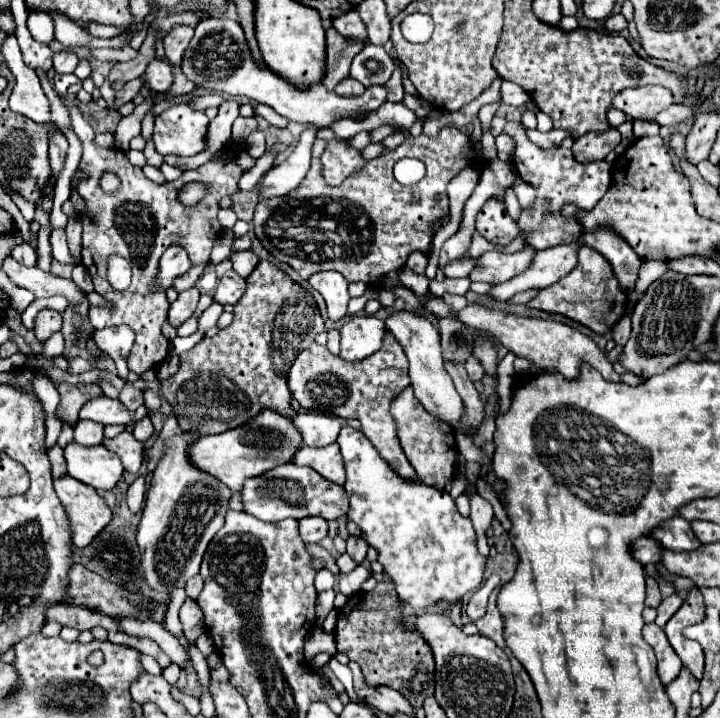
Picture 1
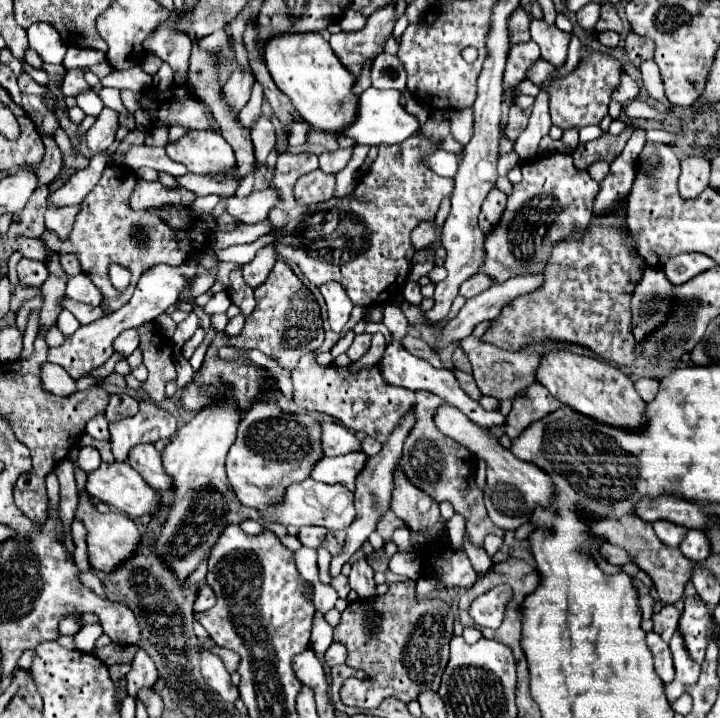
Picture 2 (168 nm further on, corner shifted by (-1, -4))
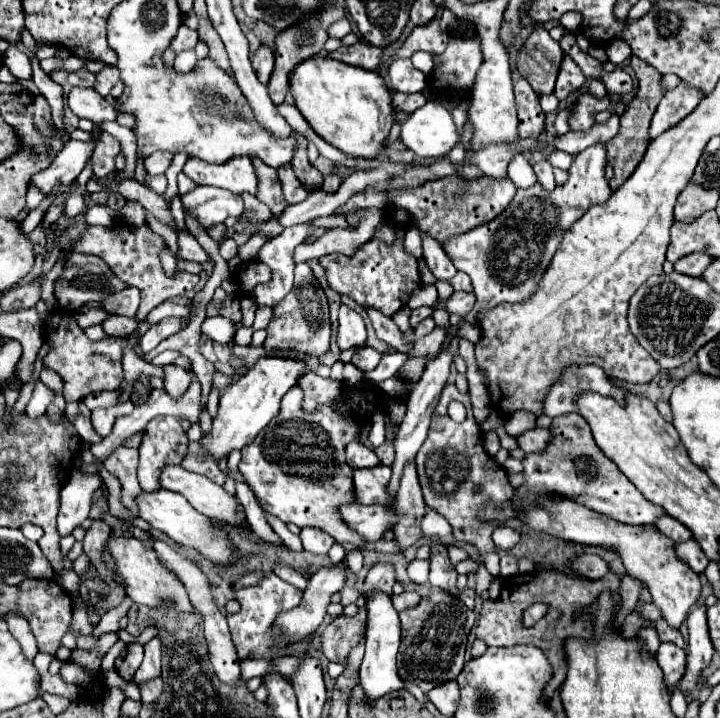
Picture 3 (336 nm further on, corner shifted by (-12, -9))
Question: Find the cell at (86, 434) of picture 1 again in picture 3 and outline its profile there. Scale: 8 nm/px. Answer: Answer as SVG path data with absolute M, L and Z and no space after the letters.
M80 468L70 474L70 480L62 488L62 506L58 512L60 536L70 534L78 524L88 518L94 490L102 488L104 480L100 474L84 474Z

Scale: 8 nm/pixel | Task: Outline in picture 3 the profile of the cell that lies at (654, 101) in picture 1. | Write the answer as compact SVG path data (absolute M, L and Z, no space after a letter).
M616 68L616 70L608 72L608 74L602 72L600 78L606 84L608 94L612 94L614 98L626 98L628 94L634 92L634 82L632 82L630 74L624 72L622 68Z

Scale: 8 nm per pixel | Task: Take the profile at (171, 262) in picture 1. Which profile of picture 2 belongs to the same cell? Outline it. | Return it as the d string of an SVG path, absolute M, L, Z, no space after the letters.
M193 263L179 265L177 269L173 269L169 265L157 265L157 267L147 269L141 275L141 279L139 279L139 283L135 287L135 293L133 293L131 301L125 307L121 307L121 309L93 321L93 325L81 325L73 335L65 337L65 343L61 347L49 349L47 361L55 363L55 365L61 365L71 375L71 379L75 379L75 381L89 375L93 369L101 367L115 353L113 341L123 331L135 329L135 327L139 327L143 323L149 323L149 321L155 321L157 315L161 315L169 305L173 305L179 299L181 291L195 277L195 273L197 273L197 267Z

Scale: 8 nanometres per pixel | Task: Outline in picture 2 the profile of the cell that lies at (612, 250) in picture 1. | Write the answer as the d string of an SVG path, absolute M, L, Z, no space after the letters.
M635 129L623 153L611 163L609 175L599 183L601 189L597 193L595 209L593 209L595 215L603 215L605 211L609 211L613 205L617 205L629 195L633 179L635 179L635 163L645 143L647 143L645 129Z

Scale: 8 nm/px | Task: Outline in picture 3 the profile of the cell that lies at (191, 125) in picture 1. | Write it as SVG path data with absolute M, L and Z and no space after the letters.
M188 158L184 174L196 184L220 186L234 194L256 194L256 174L250 158L232 158L232 162L224 164L208 164L200 158Z

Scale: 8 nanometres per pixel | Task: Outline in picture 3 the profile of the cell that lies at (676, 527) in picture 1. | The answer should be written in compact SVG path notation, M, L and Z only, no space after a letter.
M662 516L662 518L656 522L656 528L658 528L662 534L666 534L668 538L672 538L676 544L686 542L686 540L692 538L692 532L690 532L682 522L678 522L678 520L672 518L672 516Z

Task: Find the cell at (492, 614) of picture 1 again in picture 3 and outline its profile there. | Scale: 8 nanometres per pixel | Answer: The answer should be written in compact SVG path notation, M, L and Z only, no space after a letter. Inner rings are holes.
M542 570L542 572L534 572L534 574L516 574L512 578L506 578L502 584L504 584L502 592L496 600L484 600L482 602L482 610L480 610L480 618L478 618L478 626L476 626L476 636L482 638L488 646L534 644L540 650L544 650L544 654L552 666L552 678L544 686L542 698L550 700L552 694L558 690L558 686L562 684L562 678L566 676L566 660L564 660L564 650L562 650L564 640L570 636L586 638L590 634L588 622L584 624L582 618L578 622L574 622L574 612L580 610L582 606L592 604L602 590L616 590L618 592L620 578L610 570L602 580L584 582L584 580L568 578L566 574L560 574L560 572ZM532 602L546 602L548 612L538 624L534 624L532 628L524 628L520 624L518 616Z

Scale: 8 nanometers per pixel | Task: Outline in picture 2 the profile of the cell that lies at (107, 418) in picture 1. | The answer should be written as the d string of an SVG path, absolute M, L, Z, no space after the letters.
M141 401L139 413L135 417L111 423L109 431L111 431L111 445L115 459L127 461L129 451L135 445L169 439L177 431L177 421L173 415L163 411L155 403Z

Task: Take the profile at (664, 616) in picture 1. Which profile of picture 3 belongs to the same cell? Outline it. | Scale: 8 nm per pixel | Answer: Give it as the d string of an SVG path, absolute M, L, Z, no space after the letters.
M660 618L656 622L656 630L658 630L658 636L662 642L674 642L676 646L684 648L686 642L684 642L684 636L680 634L680 630L672 630L672 626L668 626L668 622L664 622L664 618Z

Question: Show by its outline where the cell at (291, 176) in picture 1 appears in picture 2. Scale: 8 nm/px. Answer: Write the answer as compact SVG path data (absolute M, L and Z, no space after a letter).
M273 187L265 191L253 191L247 199L231 197L225 203L225 211L237 221L237 223L257 223L263 221L269 213L269 209L279 201L277 191Z

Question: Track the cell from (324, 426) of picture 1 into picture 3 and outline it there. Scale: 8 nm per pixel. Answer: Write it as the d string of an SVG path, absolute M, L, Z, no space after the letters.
M350 442L346 446L346 458L348 458L348 466L352 468L370 468L370 466L380 464L374 450L360 442Z

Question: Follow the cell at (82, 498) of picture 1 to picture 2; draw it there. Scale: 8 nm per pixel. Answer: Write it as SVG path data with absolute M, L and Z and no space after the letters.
M79 493L79 505L75 511L75 517L83 521L83 525L87 527L87 549L89 549L89 563L93 569L111 573L113 569L117 569L117 565L125 563L129 557L133 557L133 553L137 551L139 543L141 543L141 533L137 531L137 525L123 513L109 513L103 515L95 509L95 505L91 503L87 493Z

